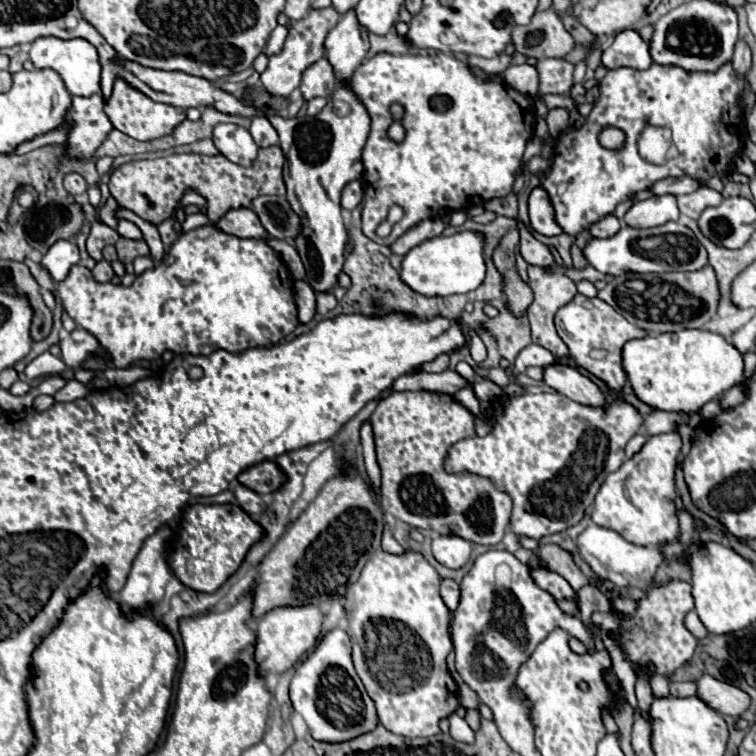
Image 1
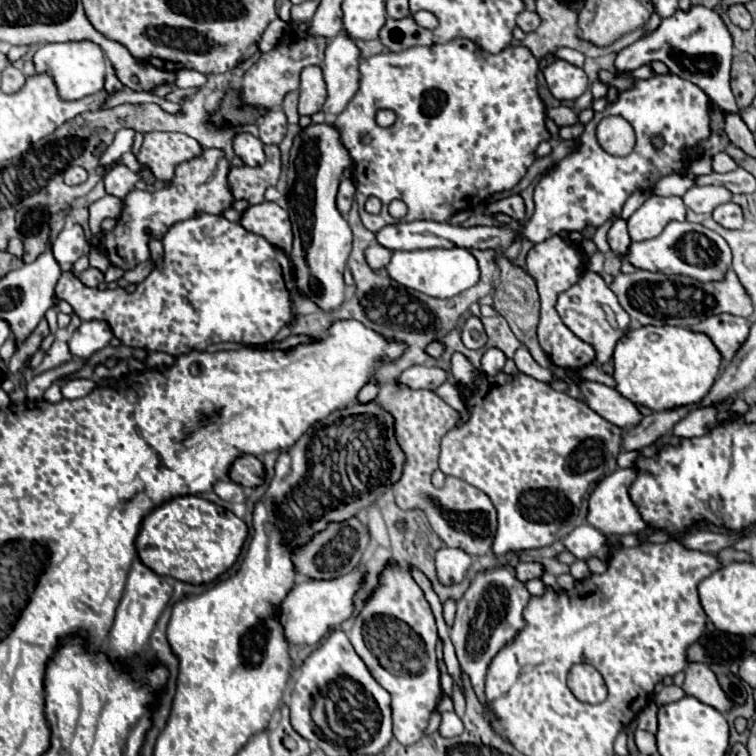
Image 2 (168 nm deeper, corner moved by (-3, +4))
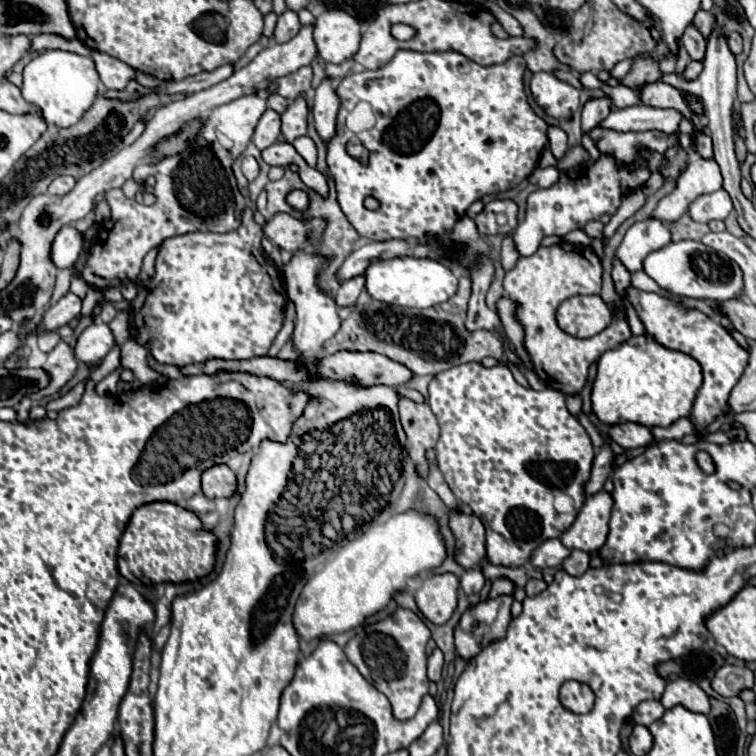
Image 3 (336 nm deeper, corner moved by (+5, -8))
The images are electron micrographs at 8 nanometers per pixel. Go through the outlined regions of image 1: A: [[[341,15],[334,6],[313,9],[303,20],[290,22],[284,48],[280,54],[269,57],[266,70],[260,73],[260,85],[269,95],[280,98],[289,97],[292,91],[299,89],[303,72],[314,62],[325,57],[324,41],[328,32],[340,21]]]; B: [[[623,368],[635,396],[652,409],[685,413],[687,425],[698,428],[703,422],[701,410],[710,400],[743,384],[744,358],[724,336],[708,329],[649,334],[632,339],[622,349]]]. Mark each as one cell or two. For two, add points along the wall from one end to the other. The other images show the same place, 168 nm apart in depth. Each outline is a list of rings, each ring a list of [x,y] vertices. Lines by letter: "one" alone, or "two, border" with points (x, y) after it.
A: one
B: one

